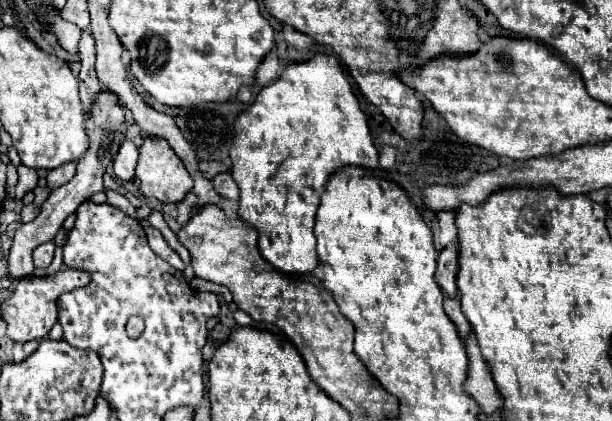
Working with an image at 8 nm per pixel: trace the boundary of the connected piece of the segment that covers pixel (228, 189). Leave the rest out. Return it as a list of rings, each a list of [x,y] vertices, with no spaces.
[[[225,171],[225,173],[219,173],[213,177],[213,187],[217,189],[219,195],[227,197],[227,199],[233,199],[233,201],[239,201],[239,187],[237,183],[233,181],[231,173]]]

